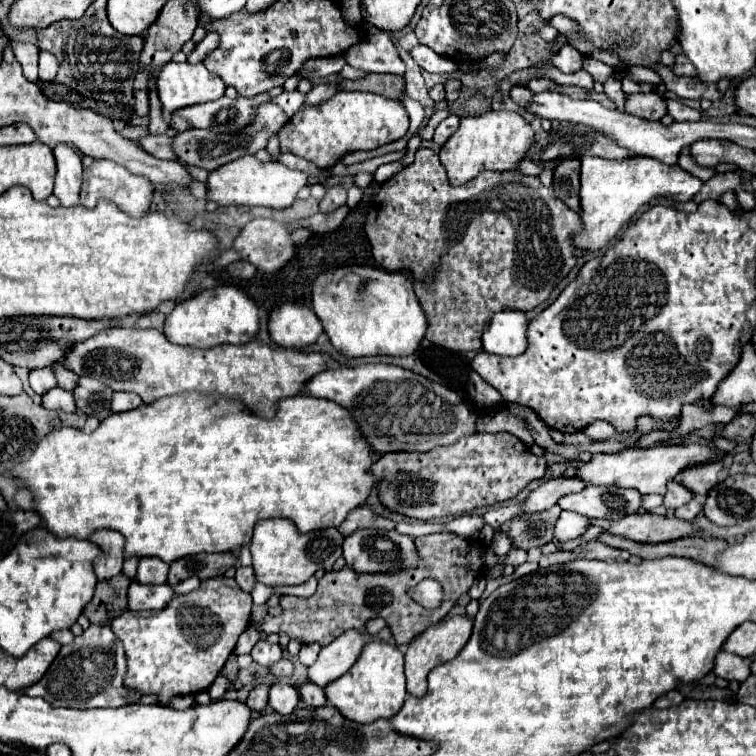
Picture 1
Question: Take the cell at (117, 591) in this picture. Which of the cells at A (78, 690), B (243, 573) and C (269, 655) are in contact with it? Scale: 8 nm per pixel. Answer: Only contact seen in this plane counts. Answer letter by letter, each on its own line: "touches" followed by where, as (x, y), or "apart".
A: touches (100, 624)
B: apart
C: apart

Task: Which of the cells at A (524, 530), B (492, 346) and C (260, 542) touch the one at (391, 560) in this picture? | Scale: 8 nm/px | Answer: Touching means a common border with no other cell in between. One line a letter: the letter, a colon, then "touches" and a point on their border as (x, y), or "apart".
A: apart
B: apart
C: touches (341, 546)

